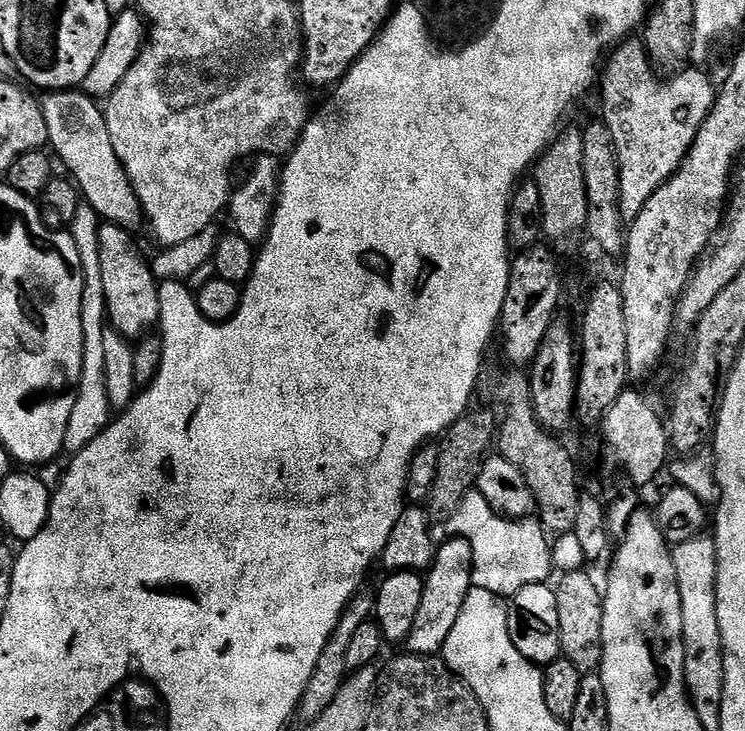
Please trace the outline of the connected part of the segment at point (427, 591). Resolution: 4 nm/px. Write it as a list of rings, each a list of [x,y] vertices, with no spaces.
[[[463,538],[451,539],[437,547],[436,559],[424,581],[422,606],[418,606],[414,630],[410,630],[406,641],[407,651],[414,656],[434,656],[441,651],[458,621],[467,594],[473,587],[472,543]]]

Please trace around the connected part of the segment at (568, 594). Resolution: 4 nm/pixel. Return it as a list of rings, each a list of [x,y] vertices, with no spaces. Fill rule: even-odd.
[[[588,570],[565,572],[559,577],[560,585],[554,591],[558,598],[558,634],[560,635],[560,655],[574,662],[581,674],[597,671],[604,657],[602,646],[602,616],[604,614],[604,592],[596,585]]]

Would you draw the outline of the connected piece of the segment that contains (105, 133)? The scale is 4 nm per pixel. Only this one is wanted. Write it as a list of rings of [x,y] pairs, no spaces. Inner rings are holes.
[[[56,90],[45,96],[41,108],[49,147],[55,159],[64,163],[65,170],[69,172],[65,173],[80,189],[83,203],[89,204],[97,217],[109,224],[121,224],[129,230],[143,225],[144,211],[140,208],[138,194],[134,194],[134,186],[118,154],[114,154],[114,142],[110,142],[110,130],[106,130],[105,116],[99,103],[80,90]]]

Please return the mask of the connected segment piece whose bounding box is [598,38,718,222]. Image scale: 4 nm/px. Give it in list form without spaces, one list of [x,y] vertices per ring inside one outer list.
[[[629,38],[611,49],[598,80],[598,93],[604,103],[602,119],[610,134],[614,134],[614,146],[618,154],[620,217],[625,222],[636,220],[638,214],[642,214],[642,206],[646,206],[650,194],[654,194],[654,190],[661,188],[680,169],[702,122],[706,122],[710,110],[716,105],[717,85],[712,85],[711,78],[699,67],[689,66],[683,72],[669,75],[664,79],[668,81],[659,78],[664,79],[652,67],[652,59],[643,43],[639,39]]]

